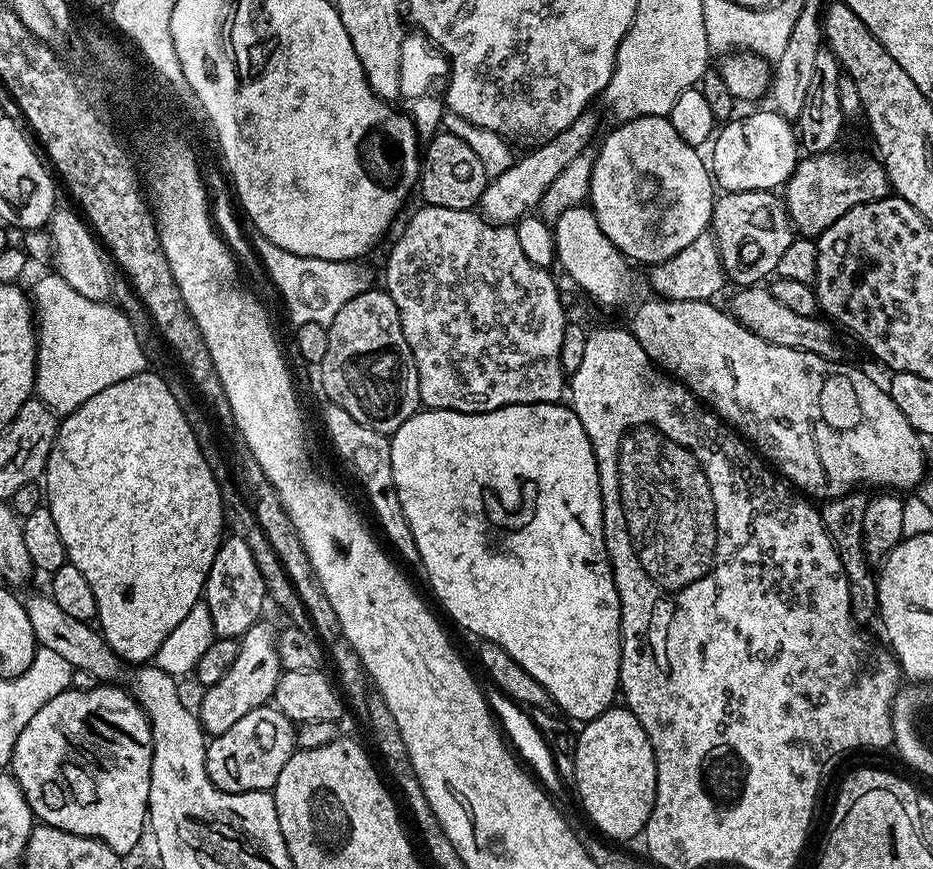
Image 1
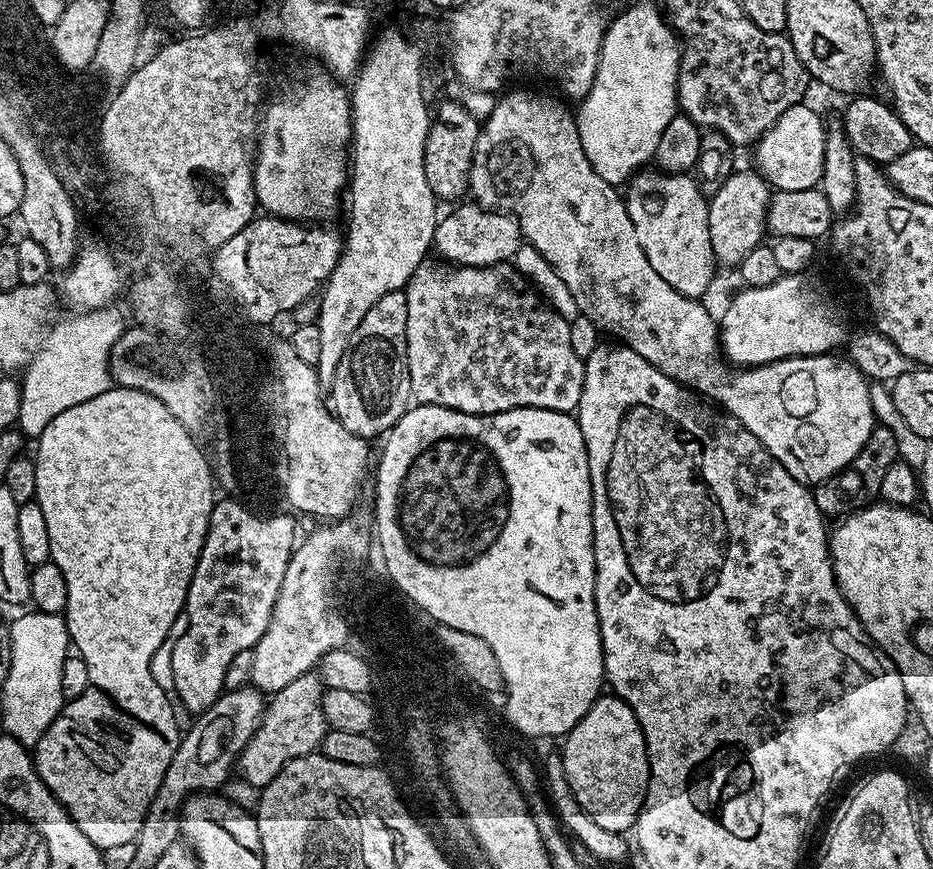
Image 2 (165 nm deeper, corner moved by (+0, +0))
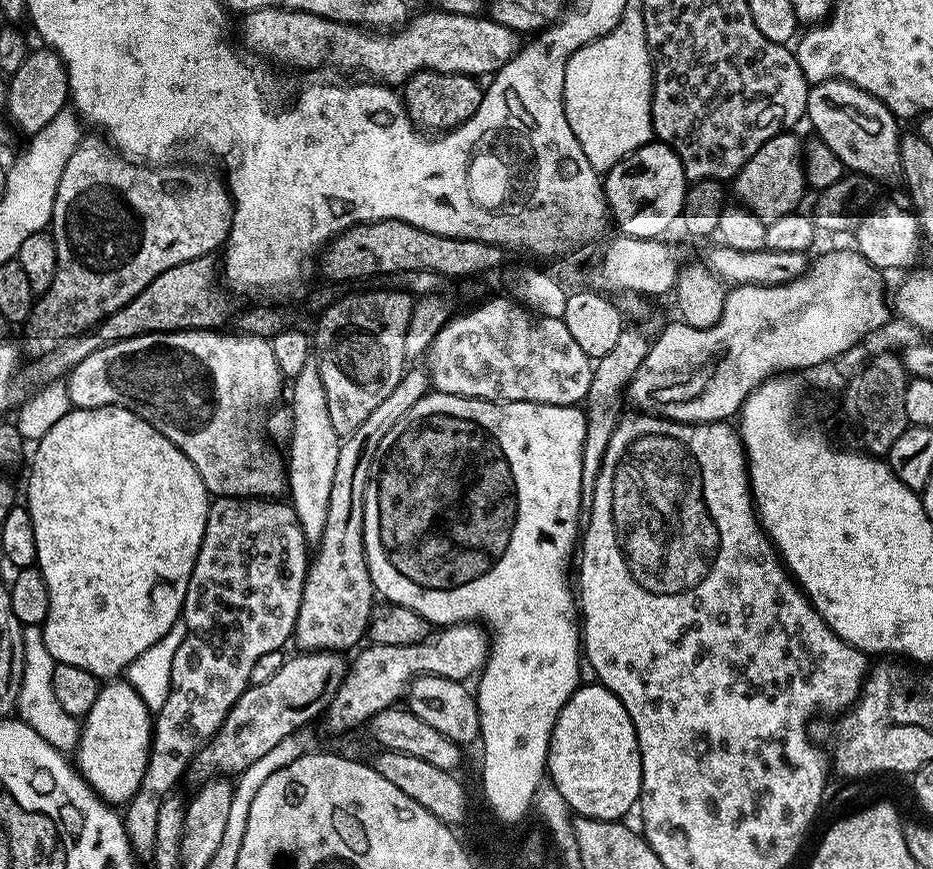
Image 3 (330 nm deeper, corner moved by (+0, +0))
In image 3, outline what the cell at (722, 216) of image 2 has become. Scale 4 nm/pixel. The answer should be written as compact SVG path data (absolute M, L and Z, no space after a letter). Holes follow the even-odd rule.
M785 130L767 140L734 177L737 196L735 199L765 222L797 211L801 207L800 199L804 196L804 190L806 191L802 144L800 146L799 138L792 135L796 134Z

